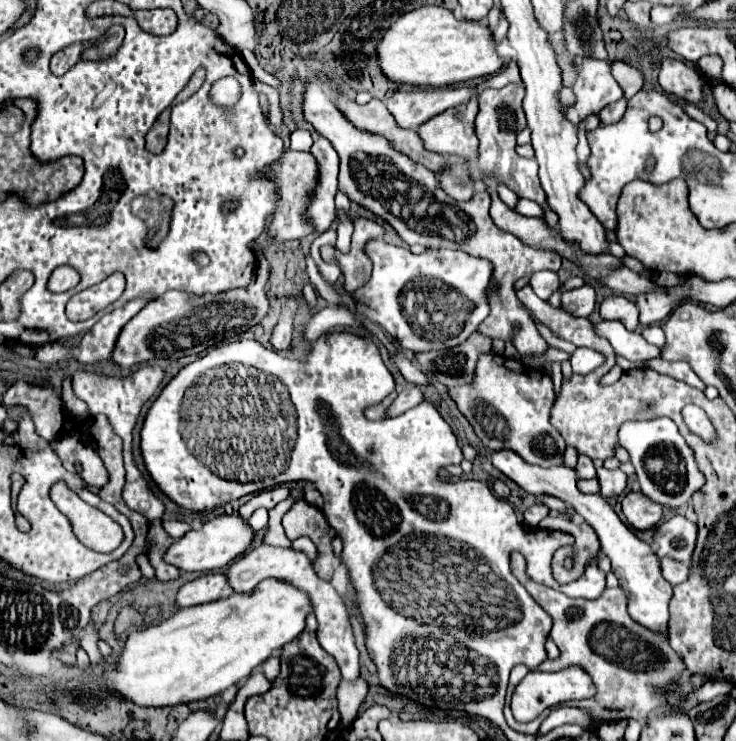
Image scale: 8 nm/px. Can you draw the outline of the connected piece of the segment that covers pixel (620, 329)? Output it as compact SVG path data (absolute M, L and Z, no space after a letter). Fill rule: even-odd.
M598 322L594 326L596 334L606 338L612 344L614 352L626 360L640 364L660 356L660 350L648 344L640 332L628 332L620 322Z

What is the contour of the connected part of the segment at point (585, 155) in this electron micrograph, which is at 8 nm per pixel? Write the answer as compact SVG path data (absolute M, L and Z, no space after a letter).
M583 123L579 124L578 144L576 147L576 152L578 160L586 165L590 156L590 148L587 140L587 130Z

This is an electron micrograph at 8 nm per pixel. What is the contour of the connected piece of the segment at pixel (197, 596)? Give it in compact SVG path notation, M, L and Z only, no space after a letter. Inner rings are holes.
M214 572L214 574L204 574L192 582L186 582L178 594L176 594L176 606L186 608L186 606L196 606L204 602L214 602L220 598L228 598L232 594L230 584L226 580L226 574Z

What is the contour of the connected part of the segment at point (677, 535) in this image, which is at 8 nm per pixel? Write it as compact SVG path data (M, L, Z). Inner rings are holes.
M676 514L654 530L654 544L660 558L670 556L688 564L696 544L696 524Z

